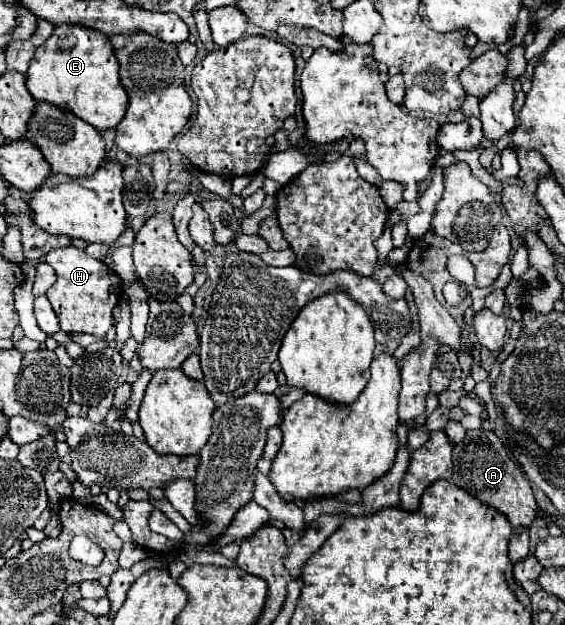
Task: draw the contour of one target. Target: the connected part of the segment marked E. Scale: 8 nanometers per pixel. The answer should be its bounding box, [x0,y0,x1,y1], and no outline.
[26,25,128,131]

